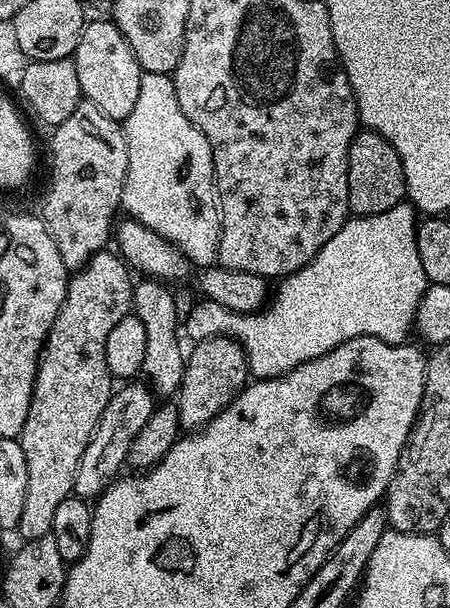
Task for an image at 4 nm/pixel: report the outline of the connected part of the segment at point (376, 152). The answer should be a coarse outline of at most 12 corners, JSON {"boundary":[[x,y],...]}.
{"boundary":[[359,130],[348,152],[348,208],[378,215],[403,202],[392,143]]}

